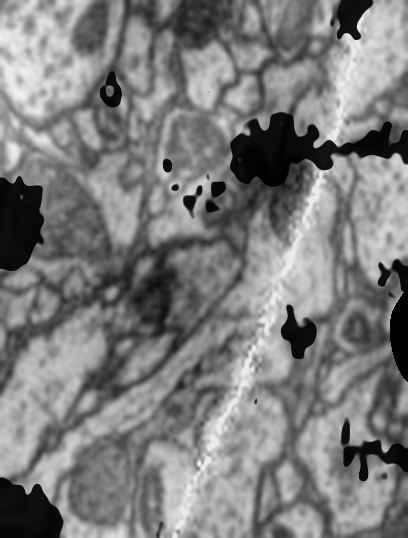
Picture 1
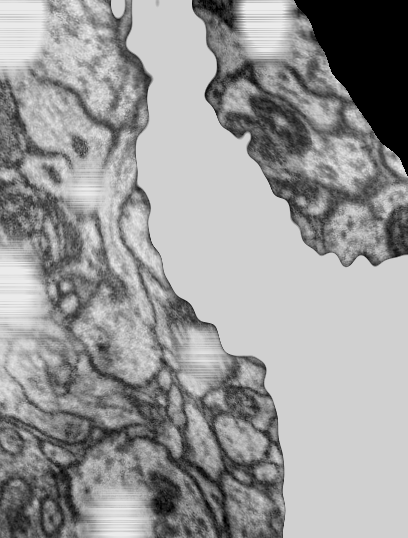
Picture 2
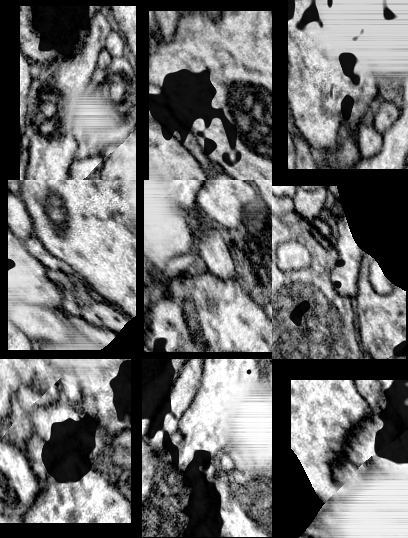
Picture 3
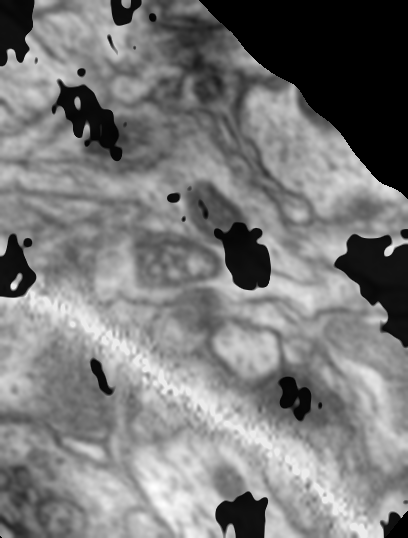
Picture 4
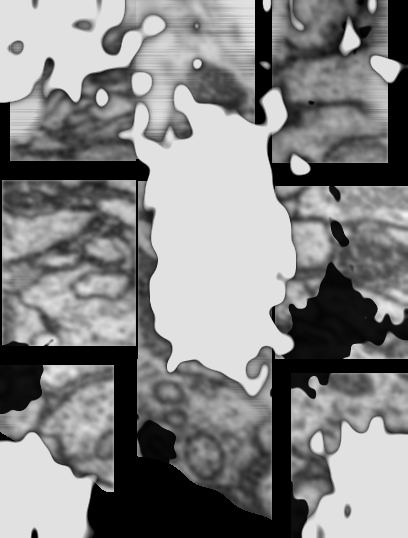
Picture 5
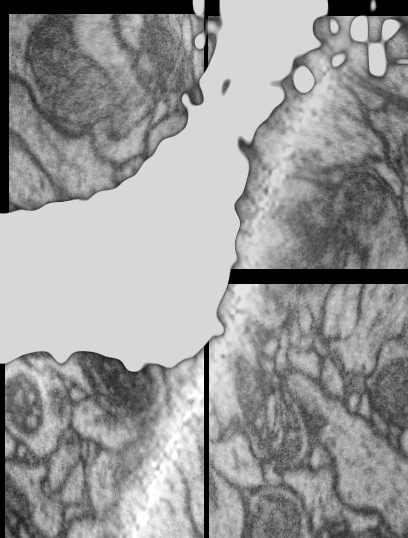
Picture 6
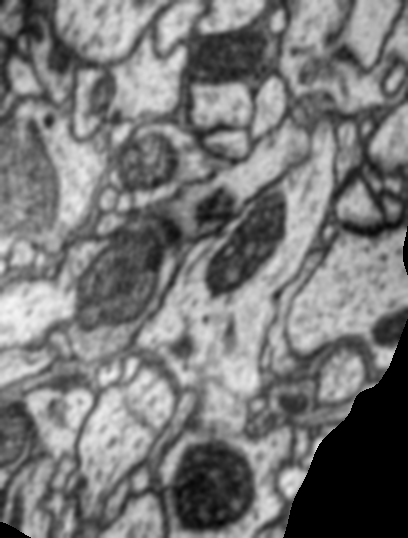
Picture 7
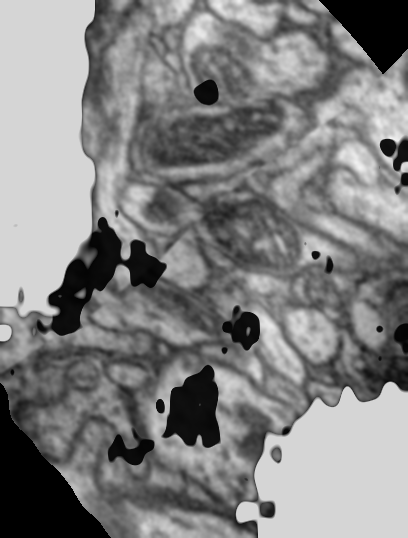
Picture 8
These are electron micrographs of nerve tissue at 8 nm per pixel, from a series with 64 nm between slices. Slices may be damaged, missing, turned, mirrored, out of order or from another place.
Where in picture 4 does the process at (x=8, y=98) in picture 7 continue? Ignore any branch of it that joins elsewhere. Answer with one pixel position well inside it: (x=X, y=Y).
(x=91, y=450)

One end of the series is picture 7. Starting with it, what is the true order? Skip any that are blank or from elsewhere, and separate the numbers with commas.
7, 3, 1, 4, 5, 6, 2, 8

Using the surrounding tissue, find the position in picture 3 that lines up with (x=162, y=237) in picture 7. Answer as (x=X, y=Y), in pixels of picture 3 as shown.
(x=60, y=65)

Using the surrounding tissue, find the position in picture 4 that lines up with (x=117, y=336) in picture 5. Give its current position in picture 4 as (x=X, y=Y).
(x=18, y=394)

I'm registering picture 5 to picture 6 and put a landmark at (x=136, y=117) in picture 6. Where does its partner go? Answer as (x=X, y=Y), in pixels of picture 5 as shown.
(x=342, y=214)

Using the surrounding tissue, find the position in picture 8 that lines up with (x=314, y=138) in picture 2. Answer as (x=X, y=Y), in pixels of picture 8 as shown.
(x=262, y=49)

